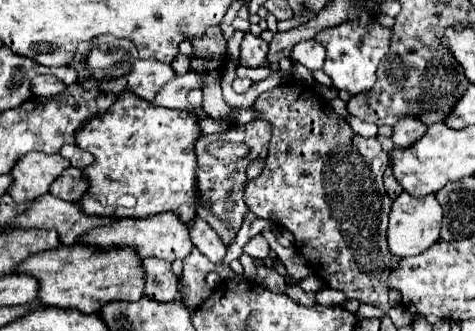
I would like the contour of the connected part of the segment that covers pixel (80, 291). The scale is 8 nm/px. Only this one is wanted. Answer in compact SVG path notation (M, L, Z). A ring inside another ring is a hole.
M58 245L56 249L36 253L24 259L16 273L32 275L38 281L38 301L46 307L76 309L84 315L98 313L102 305L114 299L138 301L144 297L144 269L142 261L136 257L134 249L108 249L92 251L82 245Z

